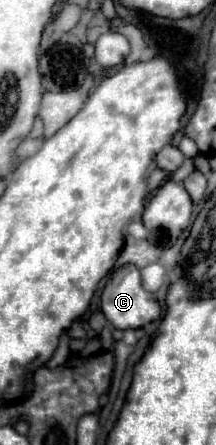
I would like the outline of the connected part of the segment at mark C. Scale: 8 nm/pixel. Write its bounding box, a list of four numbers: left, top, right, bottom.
[101,264,161,330]

